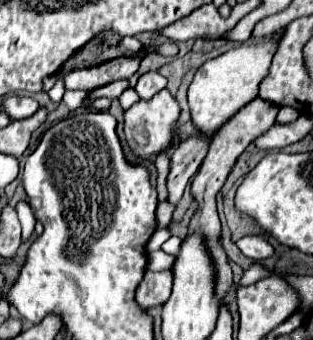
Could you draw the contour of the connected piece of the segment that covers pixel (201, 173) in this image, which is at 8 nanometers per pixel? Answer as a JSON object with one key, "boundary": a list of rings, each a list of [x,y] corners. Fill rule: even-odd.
{"boundary":[[[256,97],[254,101],[250,101],[242,111],[238,111],[216,135],[214,135],[214,139],[212,139],[212,143],[210,143],[210,151],[208,151],[208,155],[206,155],[206,159],[202,161],[202,167],[198,169],[198,173],[194,175],[194,179],[192,179],[192,195],[194,195],[194,199],[196,199],[196,203],[198,203],[198,209],[196,209],[196,213],[192,215],[192,219],[190,219],[190,225],[188,225],[188,235],[186,235],[186,239],[190,237],[190,235],[194,235],[194,233],[200,233],[202,235],[202,239],[204,239],[204,243],[206,243],[206,249],[210,251],[210,257],[212,257],[212,263],[214,263],[214,269],[216,269],[216,275],[214,275],[214,287],[216,287],[216,299],[218,299],[218,305],[222,307],[222,305],[226,305],[228,303],[228,293],[230,293],[230,289],[234,287],[234,281],[232,281],[232,271],[230,271],[230,265],[228,265],[228,259],[226,259],[226,253],[224,253],[224,249],[222,249],[222,245],[220,245],[220,221],[218,221],[218,213],[216,213],[216,193],[220,191],[220,187],[222,187],[222,183],[226,181],[226,177],[228,177],[228,173],[230,173],[230,169],[232,169],[232,165],[234,165],[234,161],[238,159],[238,155],[256,139],[256,137],[260,137],[266,129],[270,129],[274,123],[276,123],[276,115],[278,115],[278,111],[280,111],[280,107],[278,105],[274,105],[274,103],[270,103],[270,101],[264,101],[264,99],[260,99],[260,97]]]}

